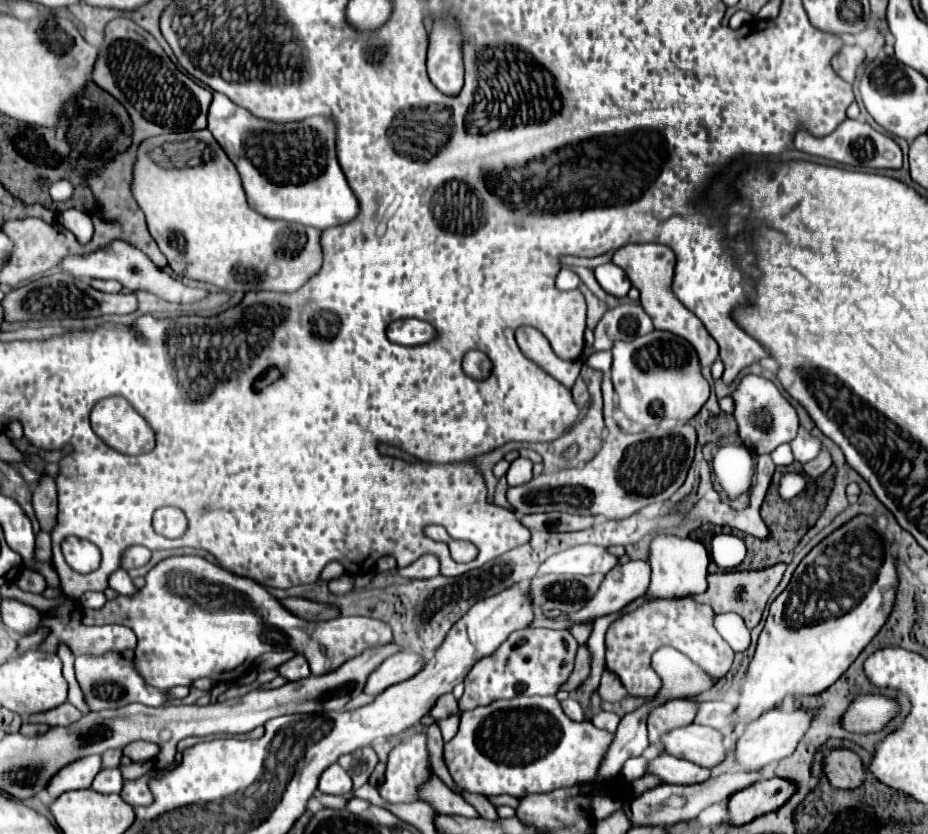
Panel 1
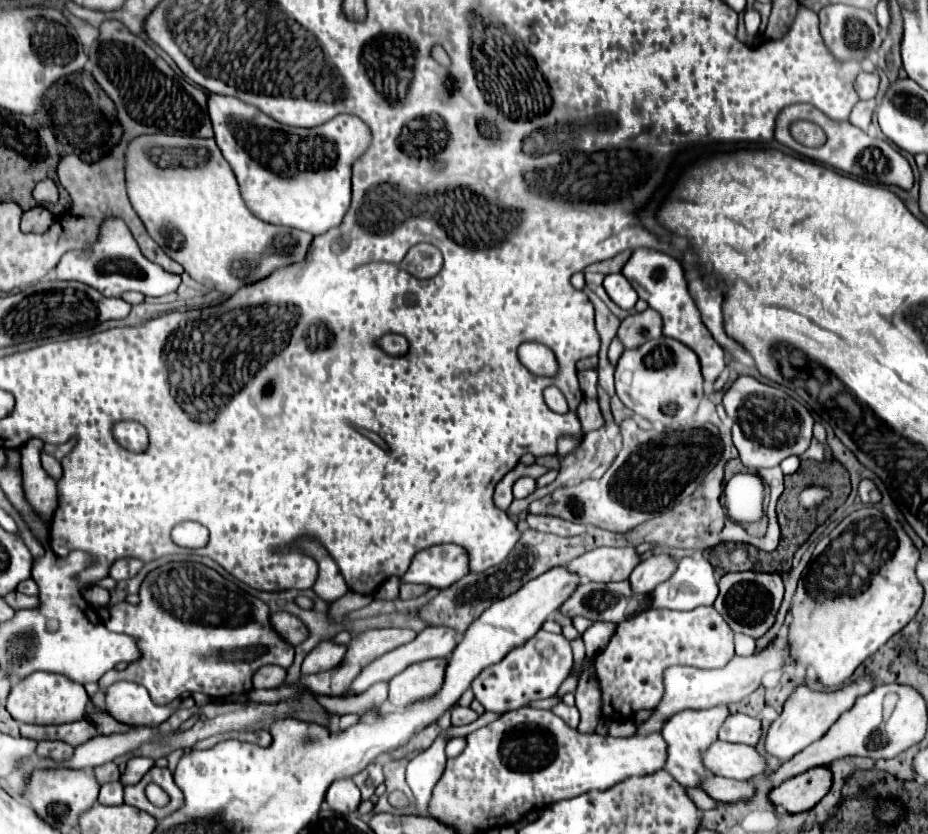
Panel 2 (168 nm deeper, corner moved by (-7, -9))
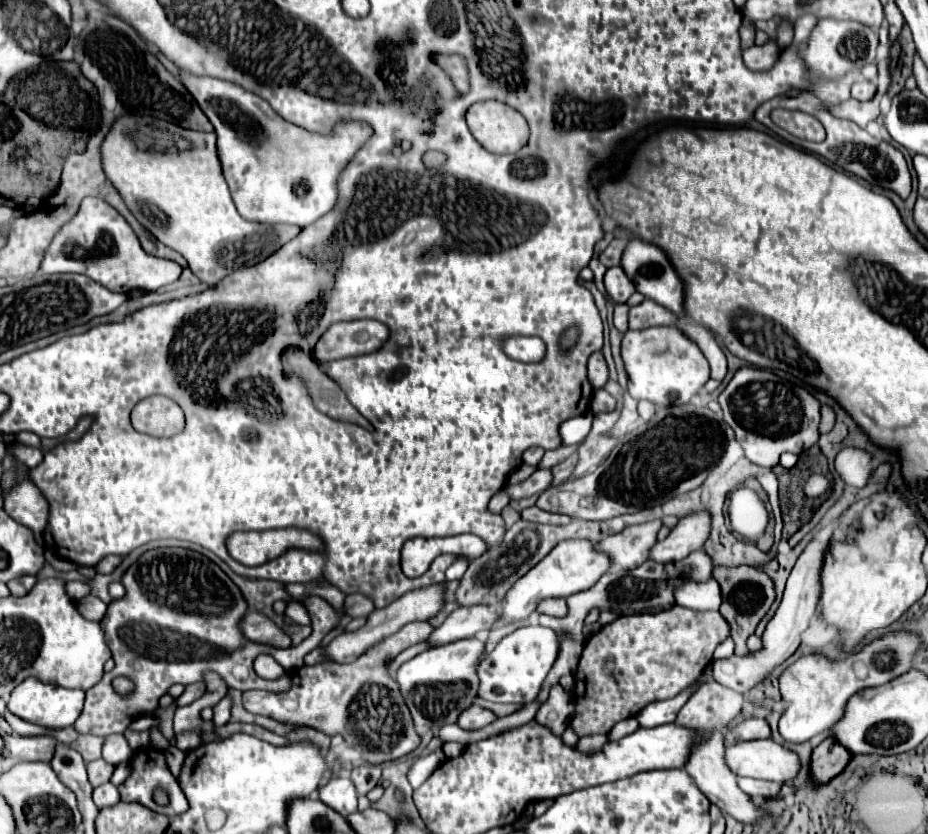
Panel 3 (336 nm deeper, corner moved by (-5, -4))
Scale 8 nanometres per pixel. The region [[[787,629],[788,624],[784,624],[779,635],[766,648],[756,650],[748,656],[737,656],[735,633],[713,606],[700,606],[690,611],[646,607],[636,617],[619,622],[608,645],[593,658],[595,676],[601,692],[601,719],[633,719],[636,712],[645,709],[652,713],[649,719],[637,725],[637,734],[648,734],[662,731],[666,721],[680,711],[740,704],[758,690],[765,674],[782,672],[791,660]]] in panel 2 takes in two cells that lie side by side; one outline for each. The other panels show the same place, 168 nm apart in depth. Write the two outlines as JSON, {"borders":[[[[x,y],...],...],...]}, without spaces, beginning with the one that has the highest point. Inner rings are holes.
{"borders":[[[[700,606],[690,611],[646,607],[636,617],[619,622],[608,645],[593,658],[595,676],[601,692],[601,719],[633,719],[638,711],[654,711],[663,697],[663,675],[668,667],[677,665],[716,669],[728,665],[735,656],[734,636],[735,633],[713,606]]],[[[784,624],[779,635],[766,648],[756,650],[748,656],[735,655],[728,665],[716,669],[699,669],[690,666],[672,666],[663,675],[664,693],[660,704],[654,708],[649,719],[637,725],[637,734],[656,733],[671,716],[689,709],[707,709],[713,706],[741,703],[758,690],[765,674],[782,672],[784,666],[791,660],[789,645],[787,645],[788,624]]]]}

